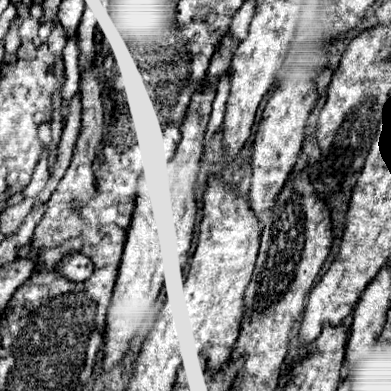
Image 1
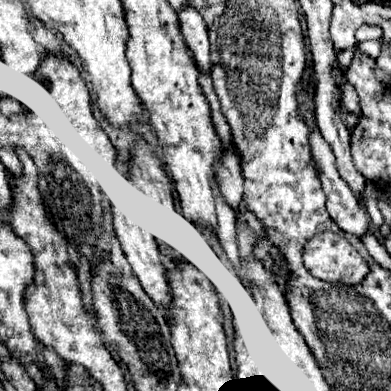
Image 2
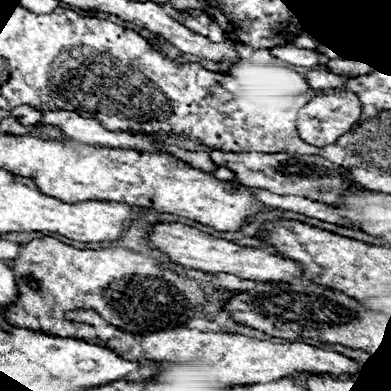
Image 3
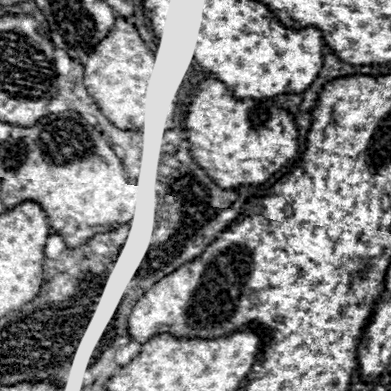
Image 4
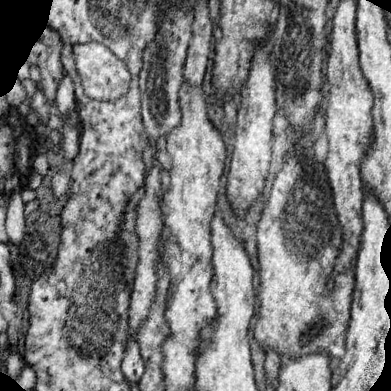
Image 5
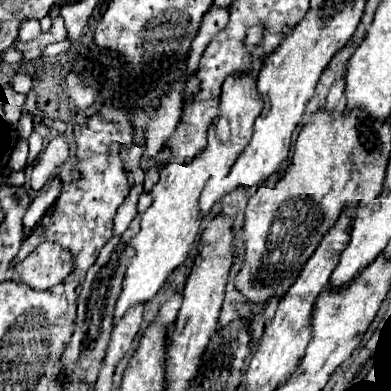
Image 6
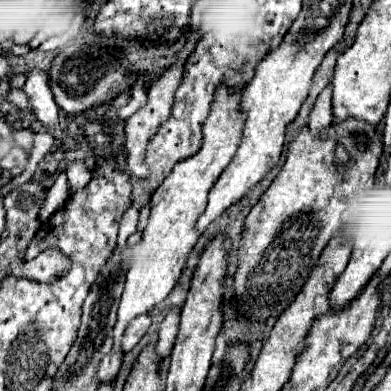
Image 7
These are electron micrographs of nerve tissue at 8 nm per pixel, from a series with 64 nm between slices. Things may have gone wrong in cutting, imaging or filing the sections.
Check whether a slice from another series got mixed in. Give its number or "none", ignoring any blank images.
4

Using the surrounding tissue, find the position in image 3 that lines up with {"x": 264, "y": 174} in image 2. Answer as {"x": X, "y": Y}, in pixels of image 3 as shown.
{"x": 215, "y": 133}

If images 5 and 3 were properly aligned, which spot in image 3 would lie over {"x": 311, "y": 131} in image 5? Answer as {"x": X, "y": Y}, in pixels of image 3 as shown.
{"x": 246, "y": 318}

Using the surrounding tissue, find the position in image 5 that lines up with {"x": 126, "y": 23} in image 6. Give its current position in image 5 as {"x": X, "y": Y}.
{"x": 53, "y": 322}

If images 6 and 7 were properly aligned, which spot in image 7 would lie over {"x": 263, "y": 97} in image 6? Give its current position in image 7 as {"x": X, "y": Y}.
{"x": 256, "y": 95}

